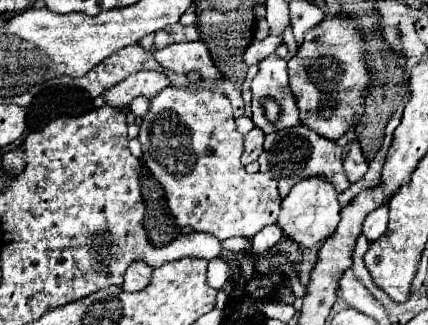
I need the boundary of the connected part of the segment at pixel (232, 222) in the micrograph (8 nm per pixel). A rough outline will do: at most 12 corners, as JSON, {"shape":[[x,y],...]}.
{"shape":[[164,88],[138,140],[178,226],[252,238],[278,184],[248,174],[220,90]]}

